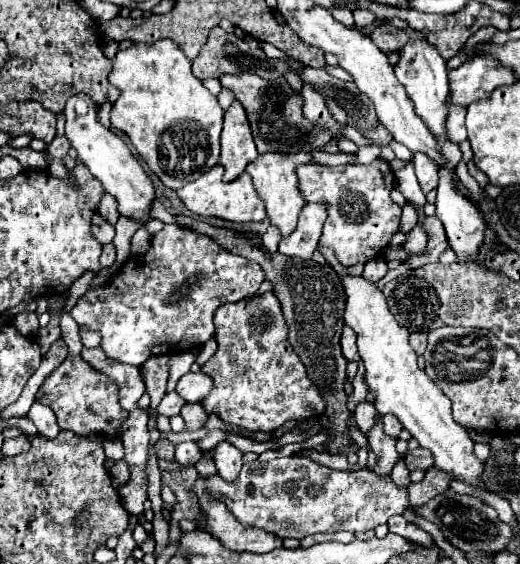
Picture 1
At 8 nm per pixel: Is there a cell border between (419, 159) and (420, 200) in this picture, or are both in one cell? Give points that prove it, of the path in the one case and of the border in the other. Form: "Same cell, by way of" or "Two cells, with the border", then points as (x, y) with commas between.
Two cells, with the border (412, 161), (413, 164), (415, 164), (415, 174), (417, 175), (419, 186), (421, 186), (421, 190), (423, 190), (423, 192), (426, 195)

